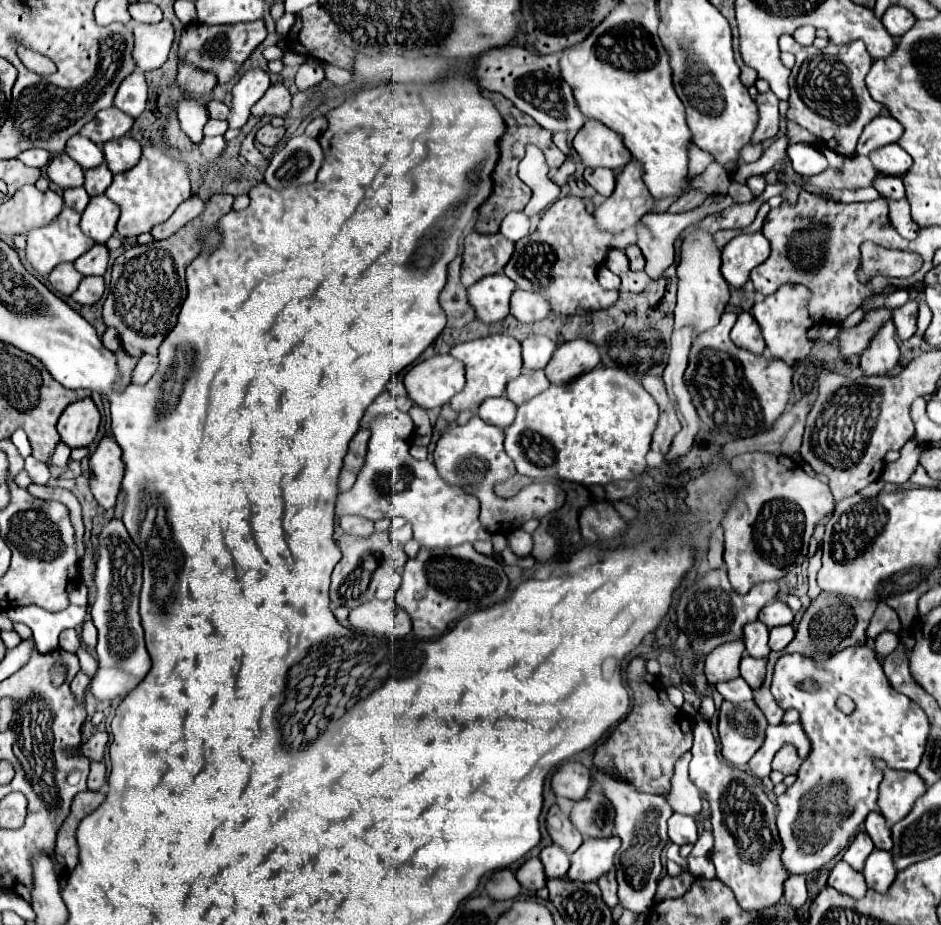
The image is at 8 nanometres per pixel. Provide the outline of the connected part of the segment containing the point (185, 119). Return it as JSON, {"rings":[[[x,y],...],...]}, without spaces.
{"rings":[[[182,96],[182,100],[178,102],[178,118],[180,118],[180,124],[182,124],[182,130],[198,144],[204,134],[202,134],[202,128],[204,124],[208,122],[208,110],[204,104],[200,104],[198,100],[194,98],[186,98]]]}

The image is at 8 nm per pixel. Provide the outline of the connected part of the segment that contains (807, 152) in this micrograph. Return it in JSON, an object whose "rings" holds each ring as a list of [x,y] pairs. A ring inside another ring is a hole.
{"rings":[[[802,142],[790,144],[788,158],[792,160],[792,168],[800,176],[814,176],[828,168],[828,160],[824,158],[824,154],[810,144],[802,144]]]}

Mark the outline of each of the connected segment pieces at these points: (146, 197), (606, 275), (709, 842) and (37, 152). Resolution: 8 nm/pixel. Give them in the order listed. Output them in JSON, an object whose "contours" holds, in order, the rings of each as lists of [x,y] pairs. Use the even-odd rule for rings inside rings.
{"contours":[[[[144,146],[140,162],[122,174],[116,174],[106,190],[106,196],[120,208],[116,230],[122,238],[150,232],[156,224],[166,222],[174,210],[192,196],[186,164],[164,146]]],[[[604,265],[598,269],[597,278],[601,286],[608,290],[618,290],[618,286],[620,286],[620,278],[616,274],[612,274]]],[[[704,830],[700,832],[696,844],[694,844],[694,850],[692,850],[692,856],[708,856],[710,850],[714,846],[714,836],[710,830]]],[[[32,148],[32,150],[26,150],[18,156],[26,166],[34,166],[34,168],[44,168],[48,162],[50,162],[50,152],[46,150],[40,150],[40,148]]]]}

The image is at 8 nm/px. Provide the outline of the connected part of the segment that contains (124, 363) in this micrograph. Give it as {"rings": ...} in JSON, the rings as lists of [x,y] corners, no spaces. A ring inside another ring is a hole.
{"rings":[[[122,348],[120,350],[116,350],[114,352],[114,356],[116,356],[116,360],[118,360],[118,372],[120,372],[120,380],[118,380],[118,388],[122,390],[122,388],[126,388],[128,384],[130,384],[130,374],[132,374],[132,370],[134,370],[134,366],[136,366],[136,358],[132,358],[130,354],[126,354]]]}

